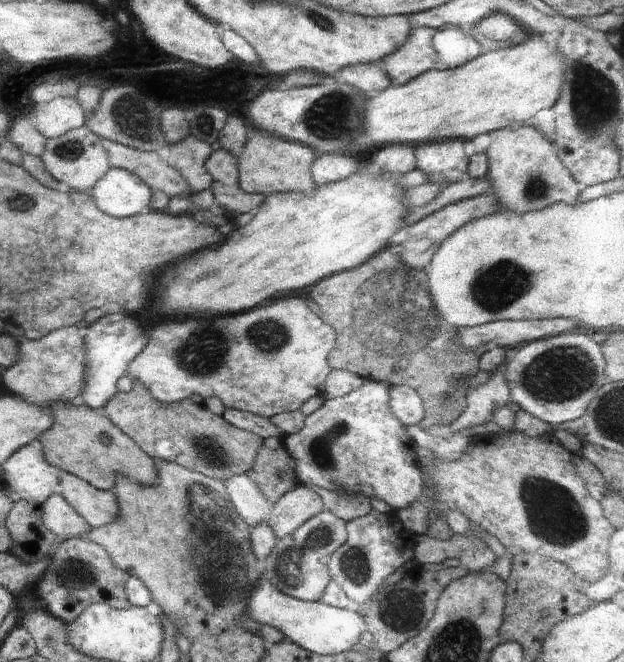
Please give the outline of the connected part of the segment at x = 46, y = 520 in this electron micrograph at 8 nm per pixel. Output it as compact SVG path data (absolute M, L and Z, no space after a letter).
M54 494L44 502L43 523L59 542L74 537L81 538L90 528L61 494Z

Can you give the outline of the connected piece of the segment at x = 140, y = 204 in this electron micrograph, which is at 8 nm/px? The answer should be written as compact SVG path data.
M116 166L89 193L106 214L126 218L149 210L152 190L137 174Z

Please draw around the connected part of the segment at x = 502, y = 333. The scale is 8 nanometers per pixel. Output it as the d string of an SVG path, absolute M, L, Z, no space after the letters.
M552 318L552 320L510 320L492 321L475 327L464 327L458 330L459 341L468 348L478 348L486 342L498 342L512 351L514 346L522 346L526 342L548 338L556 334L572 332L576 326L574 320Z

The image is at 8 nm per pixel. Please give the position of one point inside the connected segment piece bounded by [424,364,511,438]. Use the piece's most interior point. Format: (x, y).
(482, 404)

